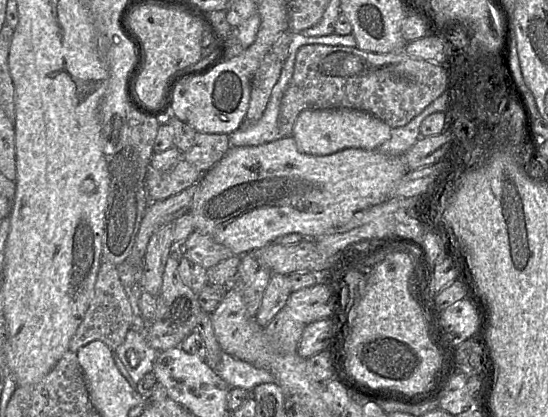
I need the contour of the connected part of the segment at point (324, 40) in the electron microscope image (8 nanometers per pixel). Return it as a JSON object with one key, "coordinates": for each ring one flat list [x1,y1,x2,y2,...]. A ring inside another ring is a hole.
{"coordinates":[[292,32,292,38,289,46,289,53,286,60,283,63,281,73,277,83,274,85,269,101,266,108,260,117,260,119,253,123,242,122,241,126,237,131,231,133,229,136,229,142,231,146,241,147,241,146,257,146,265,143,269,143,280,139,280,133,277,127,277,119,279,115,280,101,283,96,285,89,287,88,294,71,294,64,296,53,300,47,309,44,325,44,332,46,345,46,345,47,356,47,355,37,351,34,348,35,337,35,335,33,320,36,320,37,309,37,300,32]]}

